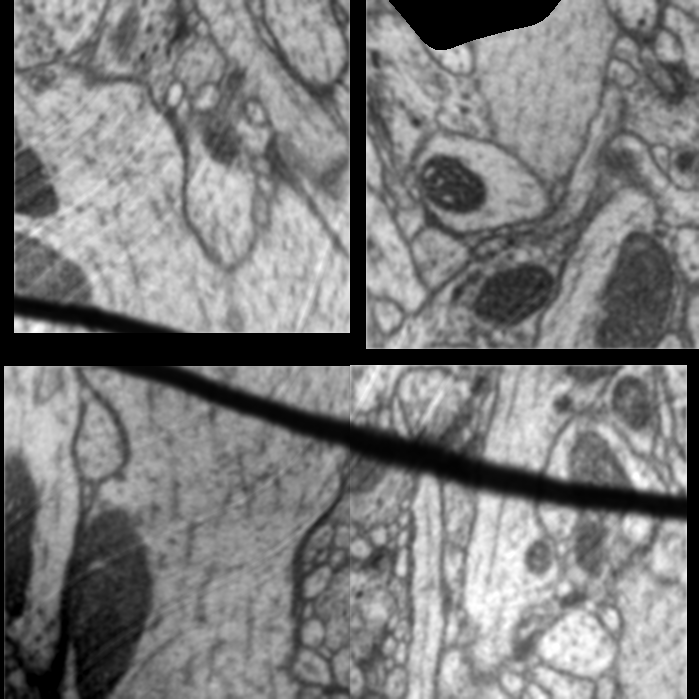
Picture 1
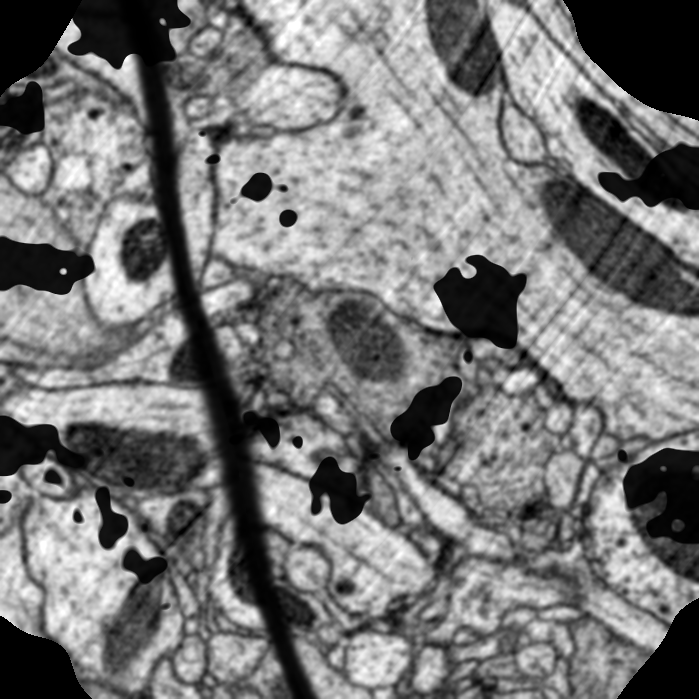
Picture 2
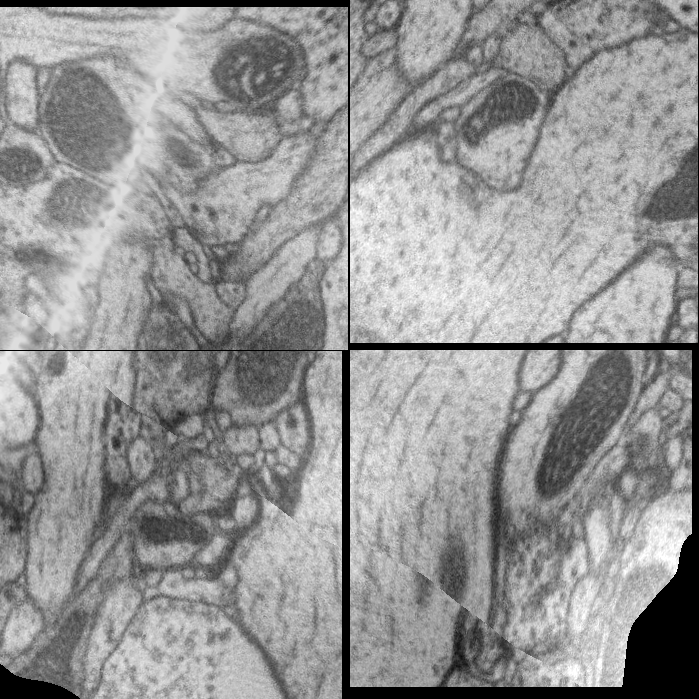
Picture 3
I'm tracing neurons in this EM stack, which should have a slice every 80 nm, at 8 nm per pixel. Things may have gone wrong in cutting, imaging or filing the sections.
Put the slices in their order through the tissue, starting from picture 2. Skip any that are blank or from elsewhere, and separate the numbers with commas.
2, 1, 3

